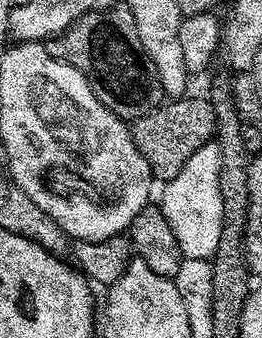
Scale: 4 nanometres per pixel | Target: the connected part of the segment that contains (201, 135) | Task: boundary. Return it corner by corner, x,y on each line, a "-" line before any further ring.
184,96
162,104
134,119
131,135
156,179
170,180
174,174
181,172
185,160
193,156
197,148
212,141
215,136
215,109
206,97
191,98

